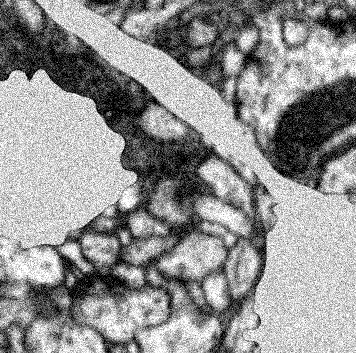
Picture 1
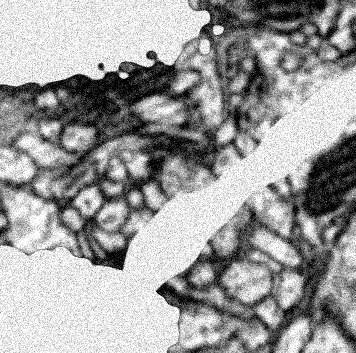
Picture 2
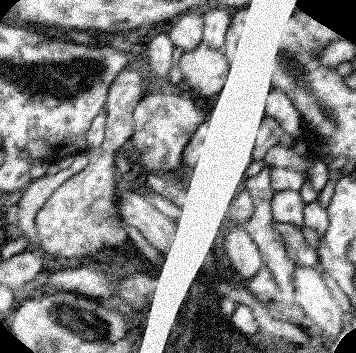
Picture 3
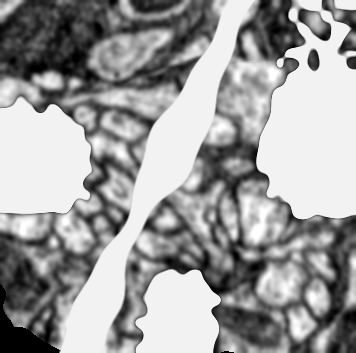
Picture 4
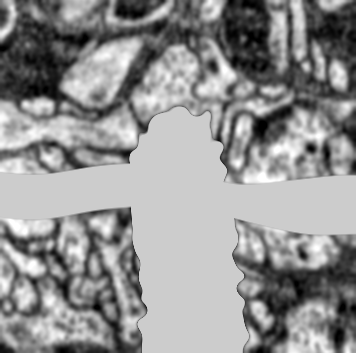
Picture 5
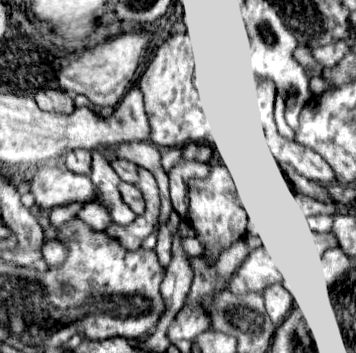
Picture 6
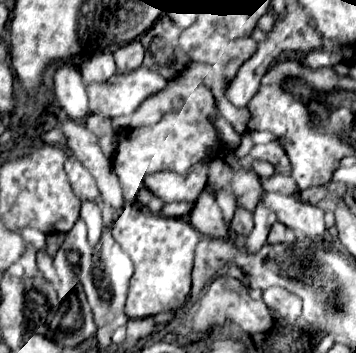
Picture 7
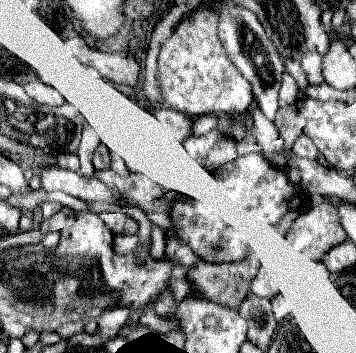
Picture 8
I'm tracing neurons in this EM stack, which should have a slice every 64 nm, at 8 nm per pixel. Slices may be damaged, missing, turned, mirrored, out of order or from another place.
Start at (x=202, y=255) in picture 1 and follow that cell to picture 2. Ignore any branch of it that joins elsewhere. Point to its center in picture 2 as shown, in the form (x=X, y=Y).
(x=250, y=284)

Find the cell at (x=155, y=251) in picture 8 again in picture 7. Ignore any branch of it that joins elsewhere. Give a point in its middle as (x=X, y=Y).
(x=245, y=145)

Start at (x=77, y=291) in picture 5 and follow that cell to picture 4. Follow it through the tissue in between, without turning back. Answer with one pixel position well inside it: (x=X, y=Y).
(x=154, y=245)

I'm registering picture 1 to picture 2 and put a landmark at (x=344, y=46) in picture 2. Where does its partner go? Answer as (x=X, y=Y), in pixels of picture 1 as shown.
(x=340, y=18)

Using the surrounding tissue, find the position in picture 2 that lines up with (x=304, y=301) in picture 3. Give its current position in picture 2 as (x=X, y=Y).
(x=21, y=153)

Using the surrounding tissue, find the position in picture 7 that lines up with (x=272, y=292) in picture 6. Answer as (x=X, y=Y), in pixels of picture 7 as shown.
(x=129, y=72)

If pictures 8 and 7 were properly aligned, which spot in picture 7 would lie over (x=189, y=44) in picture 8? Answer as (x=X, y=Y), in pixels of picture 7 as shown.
(x=156, y=291)

